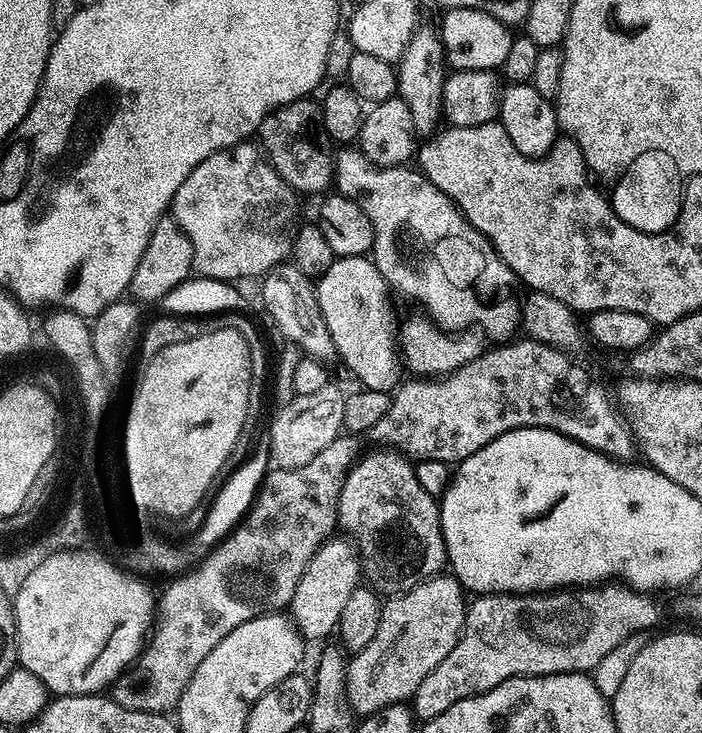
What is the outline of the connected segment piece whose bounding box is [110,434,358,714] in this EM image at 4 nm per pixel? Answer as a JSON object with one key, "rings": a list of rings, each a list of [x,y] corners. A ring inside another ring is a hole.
{"rings":[[[341,434],[336,437],[334,442],[330,442],[330,446],[326,446],[326,450],[322,450],[322,454],[318,454],[318,458],[314,458],[314,462],[310,462],[306,466],[302,466],[301,468],[273,467],[261,482],[259,491],[255,494],[255,500],[252,501],[251,508],[245,513],[239,524],[220,543],[211,549],[210,552],[212,553],[208,557],[205,558],[204,556],[191,570],[167,581],[169,582],[168,589],[161,596],[159,593],[158,596],[158,607],[154,612],[154,627],[151,629],[150,639],[147,641],[146,647],[136,657],[131,667],[121,672],[115,684],[111,685],[110,695],[113,700],[118,702],[118,706],[126,706],[130,710],[142,710],[143,712],[171,713],[176,705],[179,704],[182,694],[190,682],[190,678],[194,678],[194,670],[198,666],[198,662],[202,662],[202,658],[206,658],[206,654],[210,654],[210,650],[214,650],[214,646],[218,646],[218,642],[222,642],[222,638],[226,638],[226,634],[230,634],[230,630],[238,630],[238,626],[242,626],[242,622],[250,622],[259,616],[279,613],[291,605],[294,598],[294,590],[298,586],[300,579],[303,578],[306,566],[312,561],[317,550],[322,545],[328,543],[330,537],[335,533],[332,531],[337,531],[338,513],[340,511],[340,491],[346,482],[348,472],[351,471],[353,464],[358,459],[356,440],[357,437],[355,435]]]}

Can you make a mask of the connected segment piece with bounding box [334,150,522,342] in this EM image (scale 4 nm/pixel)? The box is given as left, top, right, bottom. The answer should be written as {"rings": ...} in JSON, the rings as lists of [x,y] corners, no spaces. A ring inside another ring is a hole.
{"rings":[[[358,150],[337,151],[334,159],[335,191],[358,202],[358,206],[367,212],[374,230],[374,263],[393,293],[401,292],[417,300],[425,308],[423,311],[427,318],[445,333],[453,334],[477,324],[490,339],[496,340],[492,342],[508,342],[517,335],[522,324],[522,296],[516,293],[516,275],[447,194],[438,190],[438,186],[434,186],[434,182],[427,180],[424,173],[415,167],[370,166]]]}

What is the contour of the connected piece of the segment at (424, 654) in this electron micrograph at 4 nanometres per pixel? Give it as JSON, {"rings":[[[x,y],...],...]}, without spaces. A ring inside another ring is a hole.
{"rings":[[[451,574],[433,576],[432,579],[414,586],[409,592],[402,592],[398,596],[385,599],[382,604],[378,630],[370,642],[362,651],[355,653],[347,661],[348,676],[344,679],[344,696],[349,709],[357,717],[369,716],[371,712],[382,710],[391,704],[403,704],[411,701],[412,695],[422,686],[426,674],[454,650],[454,646],[460,637],[460,631],[464,628],[466,615],[465,589],[459,580]]]}

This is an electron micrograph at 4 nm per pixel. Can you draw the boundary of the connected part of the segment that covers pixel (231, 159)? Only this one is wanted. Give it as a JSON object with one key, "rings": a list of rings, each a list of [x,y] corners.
{"rings":[[[245,142],[231,150],[215,152],[189,174],[174,194],[170,216],[190,240],[192,267],[201,277],[229,282],[240,282],[238,280],[247,276],[260,278],[291,257],[292,243],[301,219],[301,197],[280,177],[265,153],[255,146],[252,142]]]}

